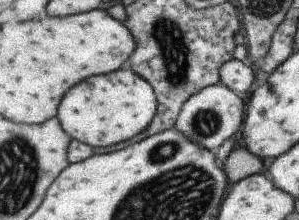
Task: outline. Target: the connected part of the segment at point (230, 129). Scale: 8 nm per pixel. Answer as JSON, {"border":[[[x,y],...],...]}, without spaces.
{"border":[[[222,81],[218,84],[205,87],[184,105],[183,111],[177,120],[176,128],[187,135],[193,143],[215,151],[221,147],[225,141],[235,137],[237,131],[241,129],[245,117],[245,103],[229,86]]]}

